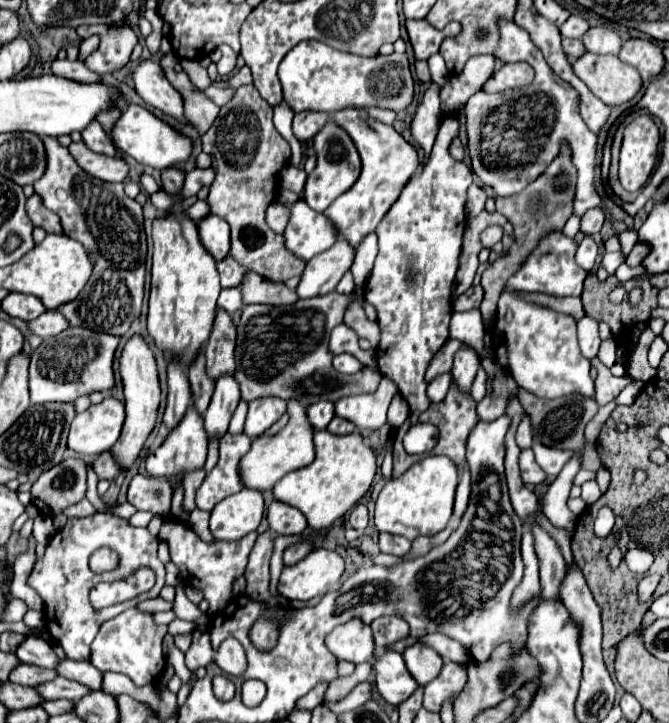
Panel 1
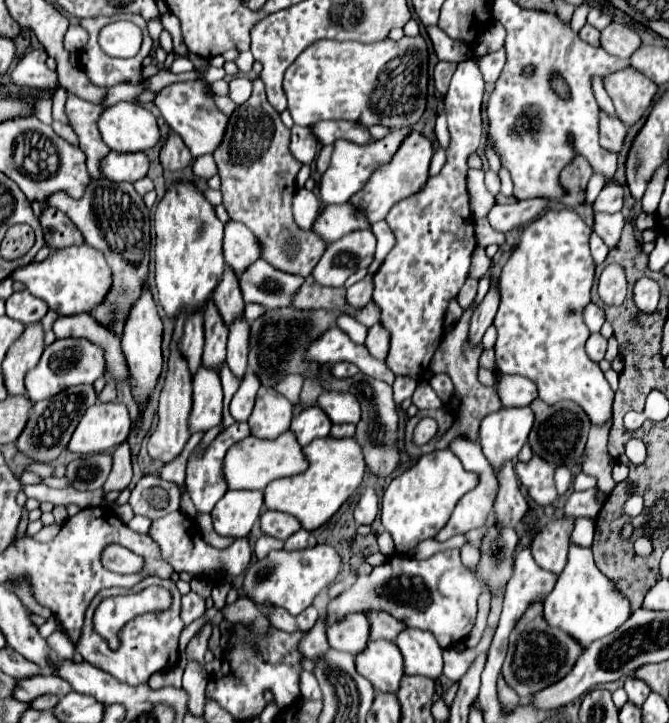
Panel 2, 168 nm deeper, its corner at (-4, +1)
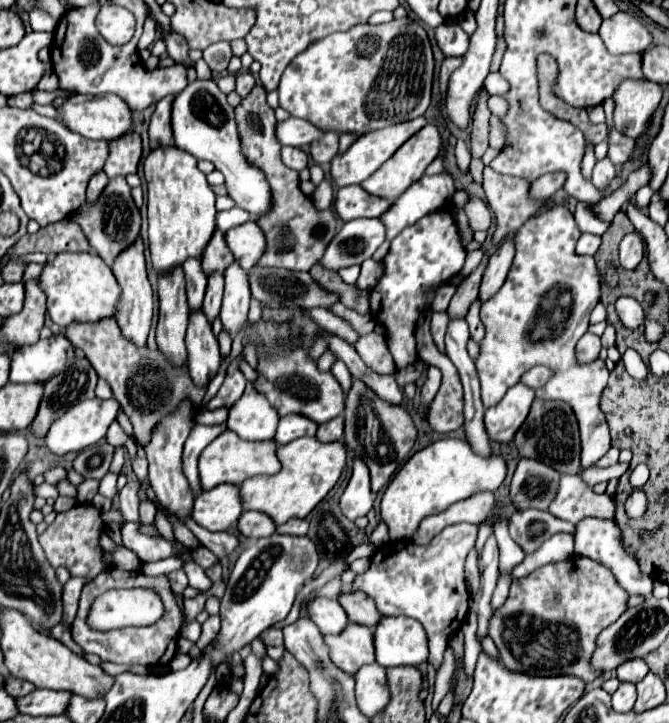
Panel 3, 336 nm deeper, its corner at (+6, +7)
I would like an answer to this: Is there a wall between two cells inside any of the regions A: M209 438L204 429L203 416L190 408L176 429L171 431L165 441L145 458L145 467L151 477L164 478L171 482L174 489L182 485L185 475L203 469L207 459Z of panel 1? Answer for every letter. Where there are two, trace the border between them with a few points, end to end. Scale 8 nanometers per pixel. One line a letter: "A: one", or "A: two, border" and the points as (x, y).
A: one

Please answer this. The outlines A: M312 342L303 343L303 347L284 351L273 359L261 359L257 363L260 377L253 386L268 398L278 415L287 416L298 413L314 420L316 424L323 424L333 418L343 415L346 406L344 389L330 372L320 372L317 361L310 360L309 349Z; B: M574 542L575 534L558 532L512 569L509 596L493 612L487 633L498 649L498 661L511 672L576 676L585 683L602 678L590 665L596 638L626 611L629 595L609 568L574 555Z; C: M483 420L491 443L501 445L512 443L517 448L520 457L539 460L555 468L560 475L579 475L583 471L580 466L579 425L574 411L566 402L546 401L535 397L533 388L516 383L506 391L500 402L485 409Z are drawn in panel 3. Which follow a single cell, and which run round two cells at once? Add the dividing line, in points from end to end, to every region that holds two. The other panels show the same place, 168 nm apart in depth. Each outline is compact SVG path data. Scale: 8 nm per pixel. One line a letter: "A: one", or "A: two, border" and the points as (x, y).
A: one
B: two, border (573, 554), (567, 559), (546, 563), (527, 575), (513, 579)
C: two, border (535, 397), (531, 401), (524, 421), (515, 432), (512, 442)

